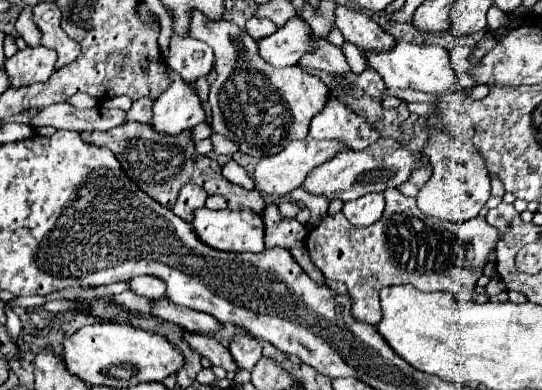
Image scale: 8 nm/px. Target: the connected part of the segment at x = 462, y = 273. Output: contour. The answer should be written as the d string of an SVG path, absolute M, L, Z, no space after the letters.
M386 189L386 209L378 223L370 227L352 227L342 212L326 217L318 227L314 227L306 239L306 249L310 253L312 263L326 275L326 279L342 281L348 287L348 297L352 301L350 313L354 319L364 323L378 323L382 317L380 303L378 303L378 291L388 285L400 285L410 283L416 289L422 291L452 291L460 301L472 299L472 289L476 281L482 275L482 269L488 261L488 253L494 249L494 243L498 241L498 229L488 225L484 217L474 217L464 223L444 223L442 221L424 215L416 207L416 199L402 195L398 189Z

